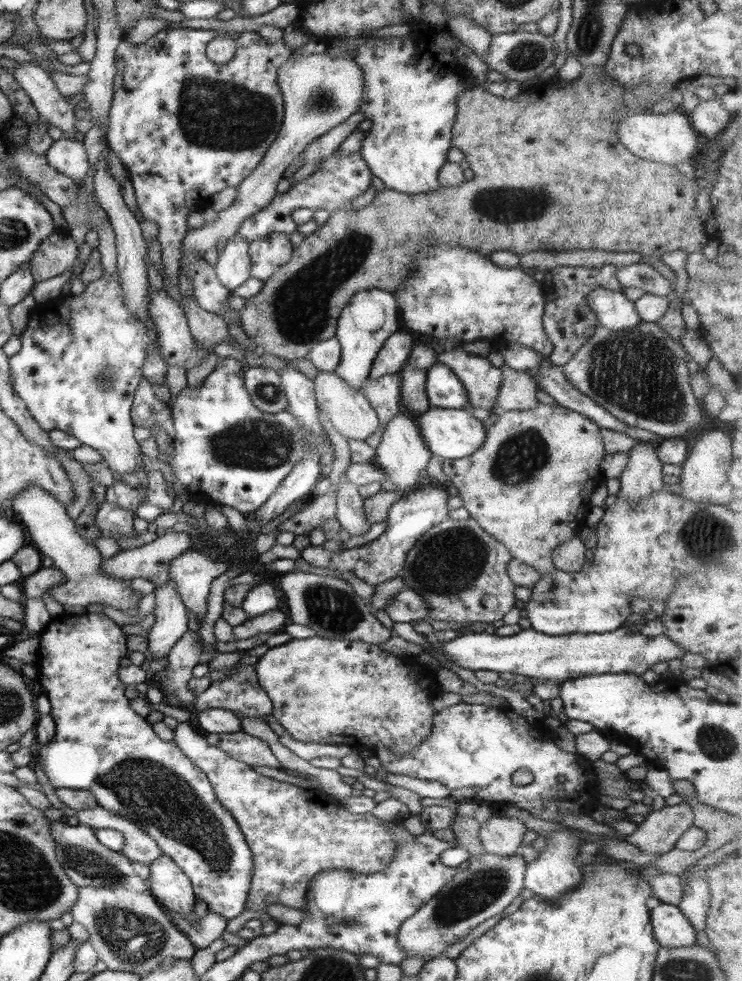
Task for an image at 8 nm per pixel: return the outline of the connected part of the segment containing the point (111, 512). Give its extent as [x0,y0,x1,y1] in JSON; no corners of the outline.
[95,500,138,538]

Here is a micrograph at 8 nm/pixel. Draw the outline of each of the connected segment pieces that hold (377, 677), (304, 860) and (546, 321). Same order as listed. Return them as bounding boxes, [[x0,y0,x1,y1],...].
[[256,636,437,754],[173,722,397,912],[542,264,623,364]]

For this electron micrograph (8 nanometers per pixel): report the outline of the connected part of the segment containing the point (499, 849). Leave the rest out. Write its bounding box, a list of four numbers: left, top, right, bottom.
[479,814,527,857]

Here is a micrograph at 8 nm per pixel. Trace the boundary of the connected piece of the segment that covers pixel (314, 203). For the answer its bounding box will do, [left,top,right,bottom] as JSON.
[236,151,372,244]

